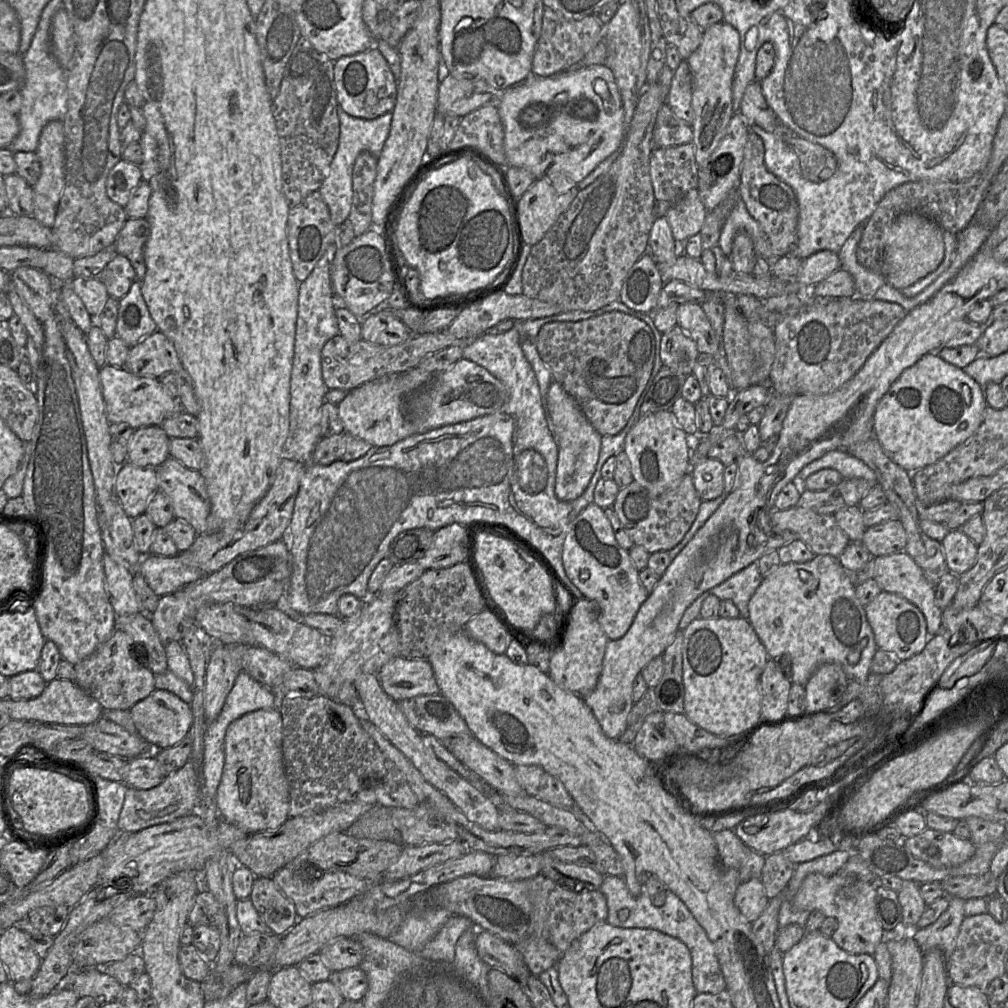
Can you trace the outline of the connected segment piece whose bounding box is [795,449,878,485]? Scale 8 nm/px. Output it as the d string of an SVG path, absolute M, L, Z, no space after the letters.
M839 449L829 451L822 457L807 464L799 472L795 481L802 484L811 474L825 468L837 470L844 479L861 478L878 485L875 472L867 464L847 451Z

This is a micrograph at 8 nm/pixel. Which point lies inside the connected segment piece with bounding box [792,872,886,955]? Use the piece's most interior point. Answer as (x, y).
(852, 902)

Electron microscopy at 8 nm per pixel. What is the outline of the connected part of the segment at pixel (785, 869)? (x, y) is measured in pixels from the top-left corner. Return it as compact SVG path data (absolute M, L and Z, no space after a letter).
M781 852L767 856L762 869L761 881L770 900L782 893L792 877L795 864Z

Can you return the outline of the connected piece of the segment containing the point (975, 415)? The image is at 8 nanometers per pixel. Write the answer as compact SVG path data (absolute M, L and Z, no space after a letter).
M937 352L927 353L907 368L877 404L874 433L887 455L913 473L944 457L978 430L987 407L984 390L962 369L944 361Z

